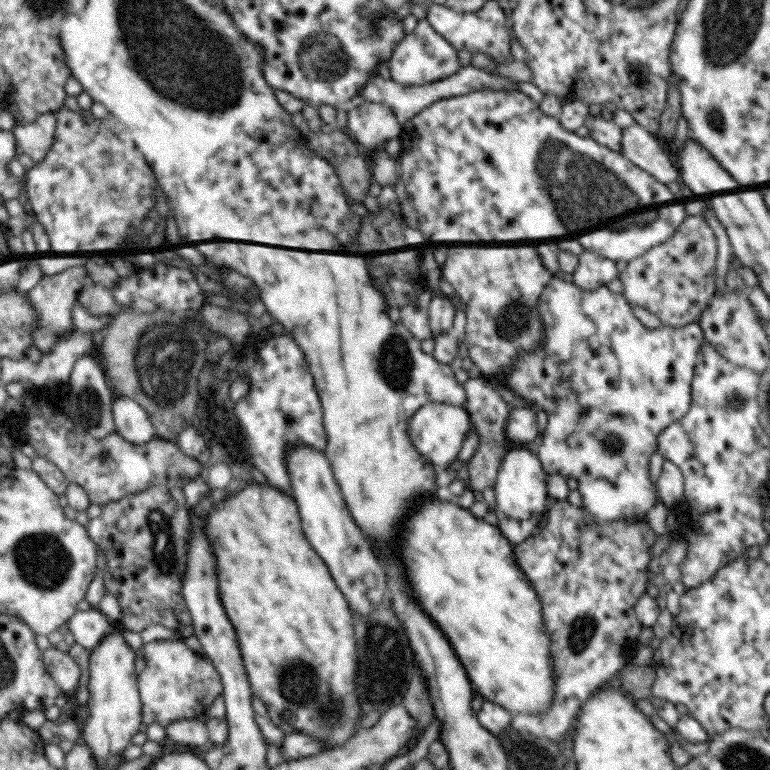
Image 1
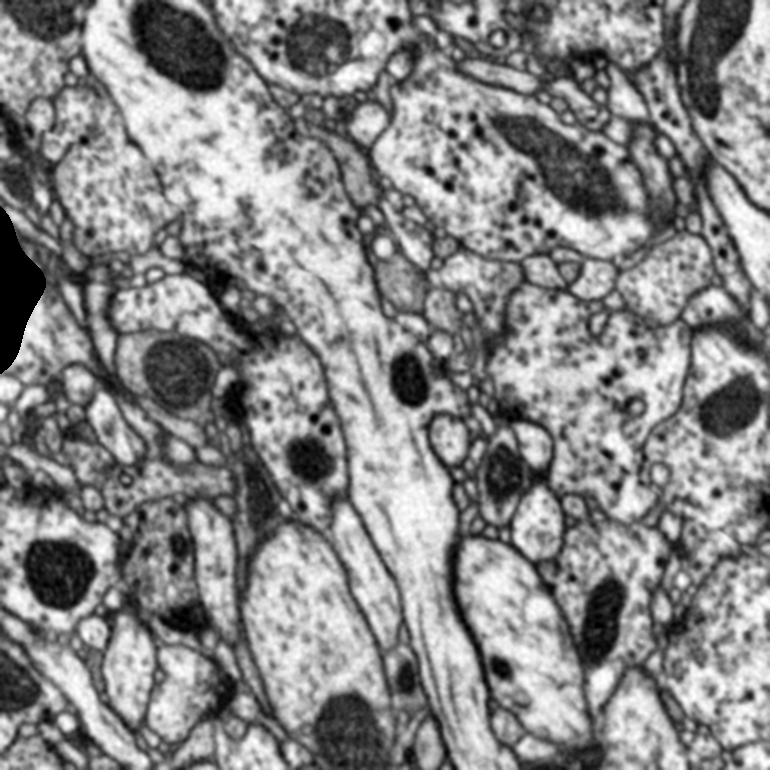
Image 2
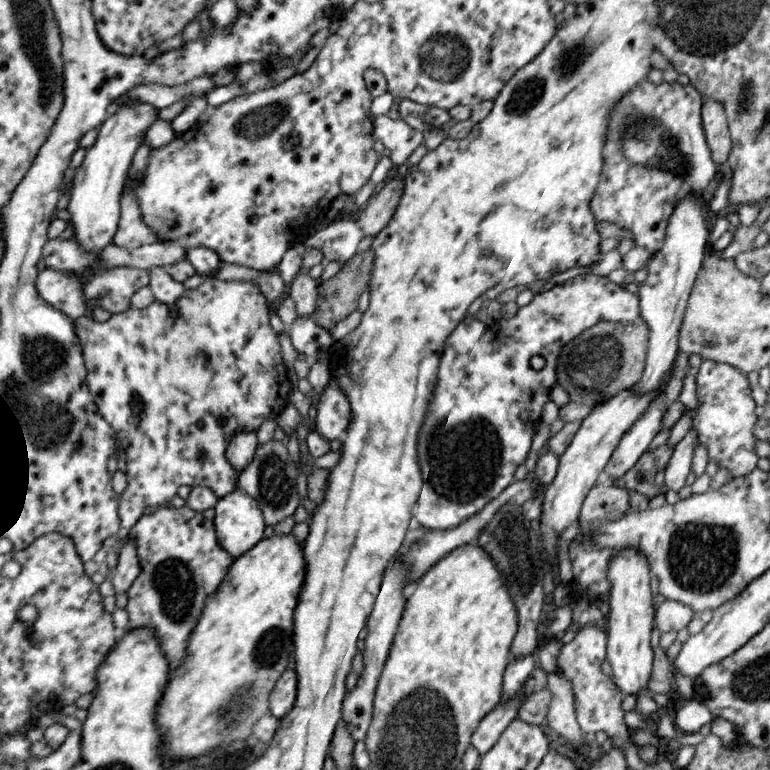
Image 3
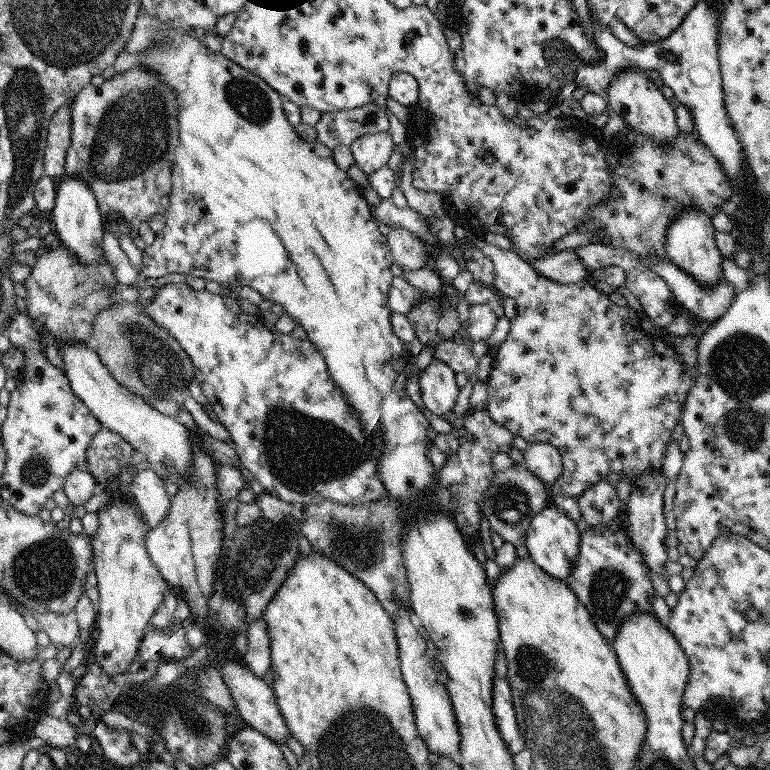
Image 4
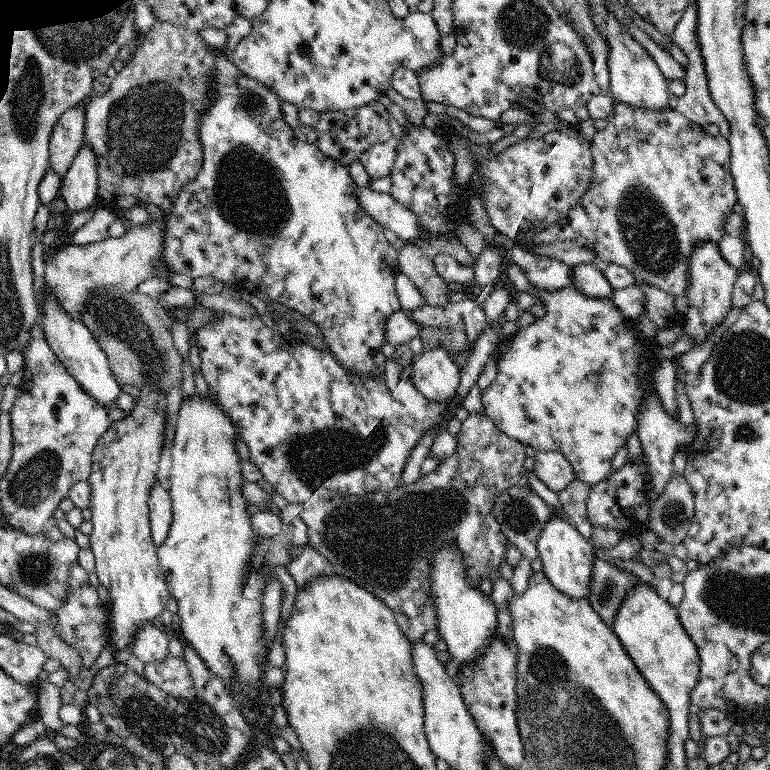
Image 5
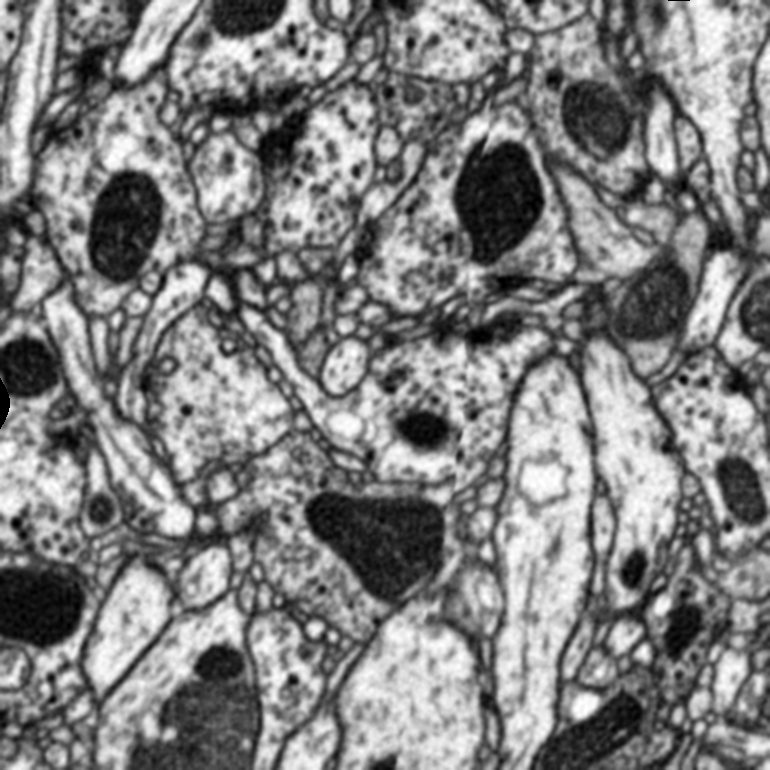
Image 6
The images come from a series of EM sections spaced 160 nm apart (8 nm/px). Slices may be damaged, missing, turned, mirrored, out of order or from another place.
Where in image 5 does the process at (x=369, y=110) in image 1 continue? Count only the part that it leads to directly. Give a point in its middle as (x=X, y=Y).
(x=378, y=160)

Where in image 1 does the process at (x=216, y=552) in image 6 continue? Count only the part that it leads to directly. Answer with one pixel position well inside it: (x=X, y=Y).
(x=520, y=491)

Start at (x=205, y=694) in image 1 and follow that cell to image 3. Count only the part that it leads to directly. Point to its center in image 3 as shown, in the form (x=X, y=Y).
(x=598, y=704)

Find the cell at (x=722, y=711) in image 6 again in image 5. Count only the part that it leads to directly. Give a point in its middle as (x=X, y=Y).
(x=22, y=662)

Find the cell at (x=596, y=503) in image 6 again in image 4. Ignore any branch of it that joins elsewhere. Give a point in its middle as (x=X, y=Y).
(x=148, y=490)

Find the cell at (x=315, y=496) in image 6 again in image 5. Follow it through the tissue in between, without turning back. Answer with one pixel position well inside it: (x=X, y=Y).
(x=385, y=542)

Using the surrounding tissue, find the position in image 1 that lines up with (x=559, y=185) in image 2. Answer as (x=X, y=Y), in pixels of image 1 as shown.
(x=570, y=203)

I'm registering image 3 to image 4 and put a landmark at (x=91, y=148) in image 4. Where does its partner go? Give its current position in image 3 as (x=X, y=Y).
(x=672, y=141)

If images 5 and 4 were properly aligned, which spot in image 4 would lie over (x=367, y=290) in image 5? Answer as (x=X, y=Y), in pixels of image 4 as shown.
(x=367, y=288)

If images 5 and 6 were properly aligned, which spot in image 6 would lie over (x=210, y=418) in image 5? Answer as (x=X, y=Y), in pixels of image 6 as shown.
(x=552, y=408)

